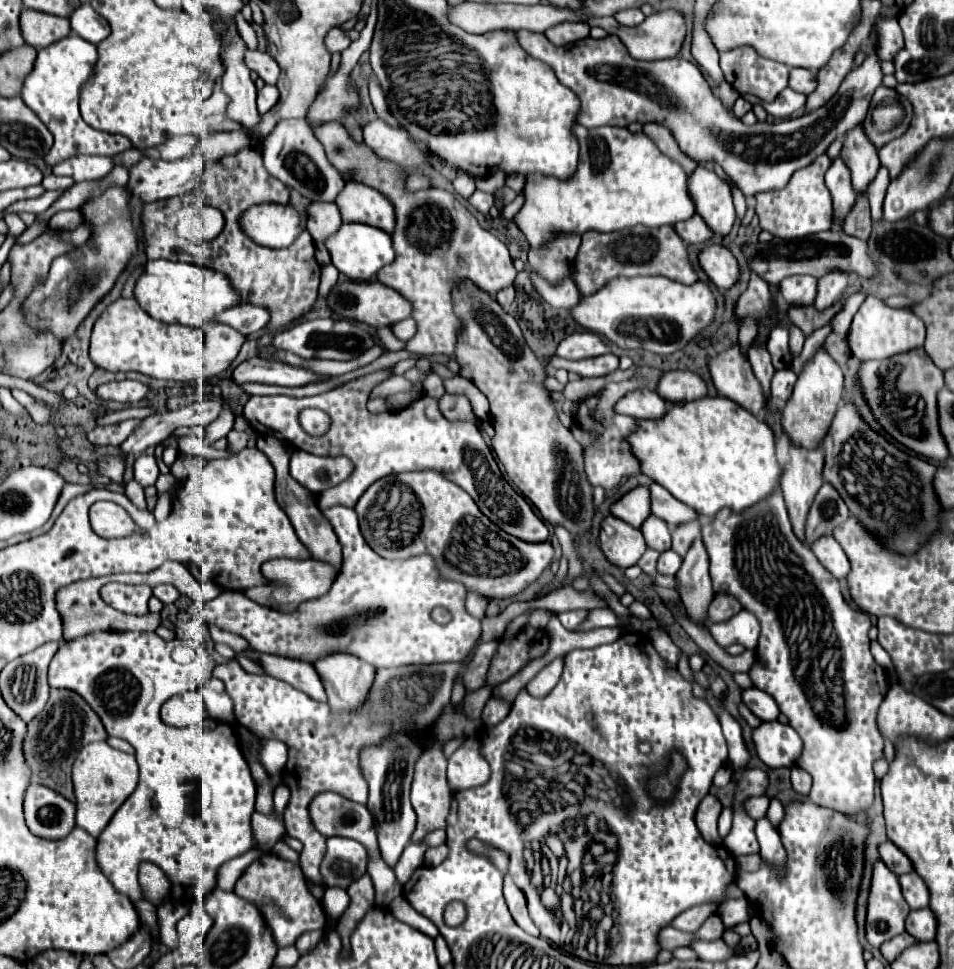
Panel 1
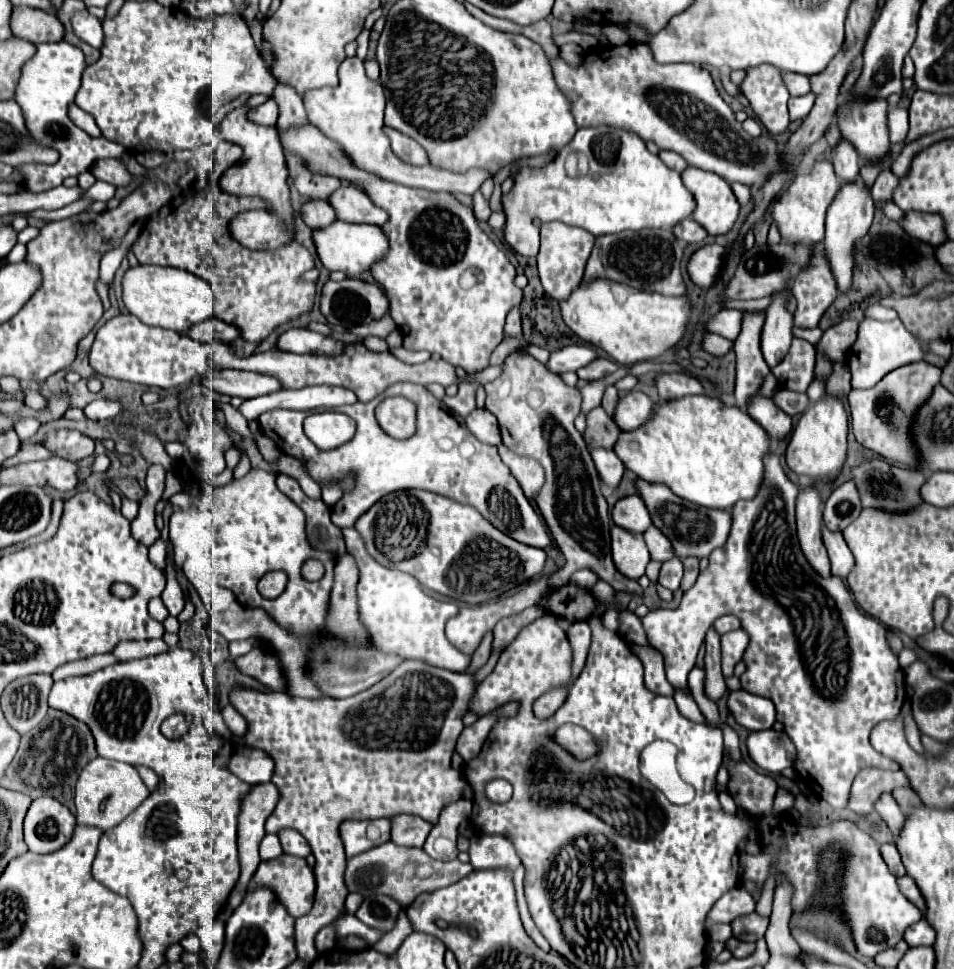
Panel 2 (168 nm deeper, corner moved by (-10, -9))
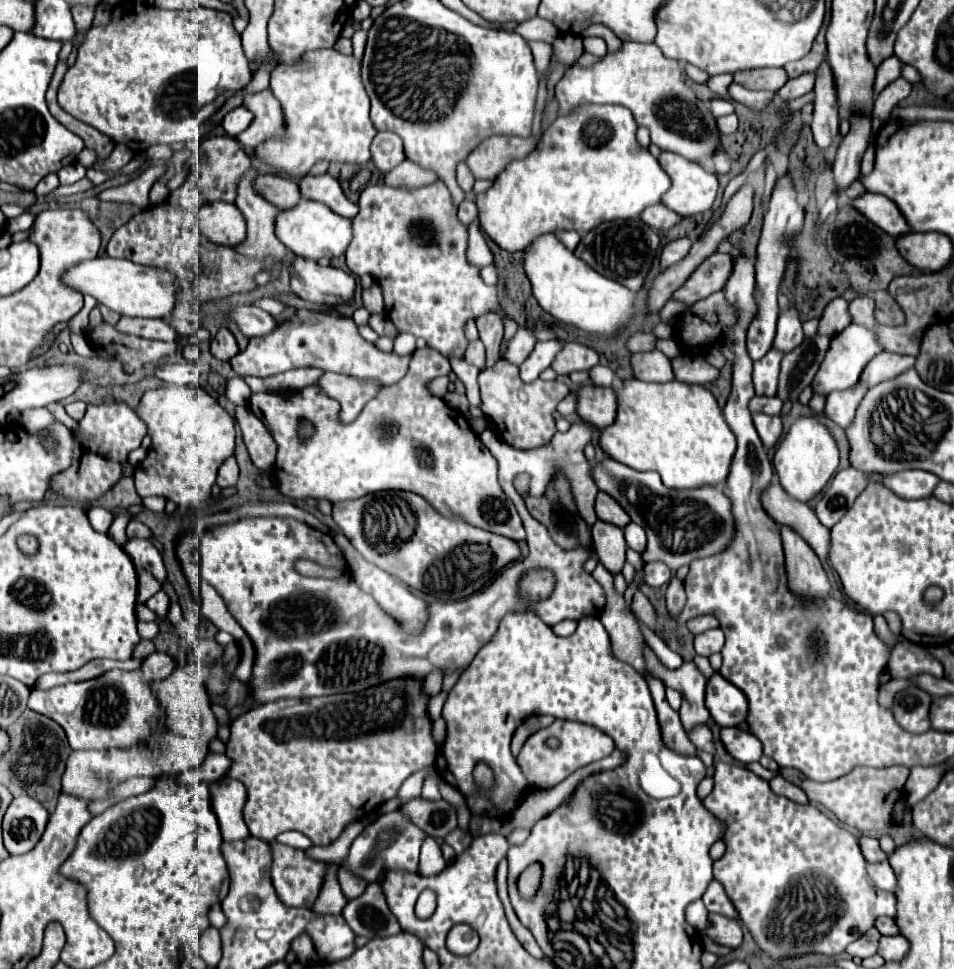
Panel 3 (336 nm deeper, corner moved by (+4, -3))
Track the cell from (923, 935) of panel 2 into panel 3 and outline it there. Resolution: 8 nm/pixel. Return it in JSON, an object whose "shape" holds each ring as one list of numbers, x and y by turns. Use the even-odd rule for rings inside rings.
{"shape":[[879,916,879,918,875,920,875,928,877,928,883,936,895,936,895,934,899,934,899,928,897,928,895,920,889,918,889,916]]}

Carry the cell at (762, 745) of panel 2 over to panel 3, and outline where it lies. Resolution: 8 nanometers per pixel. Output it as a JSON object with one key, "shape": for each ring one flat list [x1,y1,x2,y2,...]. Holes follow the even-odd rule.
{"shape":[[721,728,721,742,737,762,749,764,763,756,761,742,753,734,741,732,739,728]]}

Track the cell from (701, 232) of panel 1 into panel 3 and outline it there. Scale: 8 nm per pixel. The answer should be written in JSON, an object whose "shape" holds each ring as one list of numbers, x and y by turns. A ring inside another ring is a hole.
{"shape":[[653,204,649,208,645,208,645,212,641,212,641,220,645,220,645,224,657,228,657,230,669,230,671,226,675,226,681,216,677,216,677,212,669,210,663,204]]}

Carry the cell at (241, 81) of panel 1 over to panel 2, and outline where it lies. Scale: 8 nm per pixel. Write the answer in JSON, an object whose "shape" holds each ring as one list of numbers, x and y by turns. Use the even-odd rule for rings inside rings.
{"shape":[[241,106,241,108,231,110,223,118,219,132,221,132,223,140,235,142,245,150,245,156,221,176,221,188,225,192,237,194,237,196,261,196,261,198,265,198,271,204,271,212,275,212,277,216,287,220,289,226,293,226,293,212,289,206,289,186,287,186,287,164,283,158,277,128,259,126,257,122,251,122,249,106]]}

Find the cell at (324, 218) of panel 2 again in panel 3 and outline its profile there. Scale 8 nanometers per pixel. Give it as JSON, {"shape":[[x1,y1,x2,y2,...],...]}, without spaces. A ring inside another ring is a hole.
{"shape":[[277,174,257,176,257,188,261,188,261,196,265,196,265,200,269,200,279,210,289,210,301,200,299,186,293,180,281,178]]}

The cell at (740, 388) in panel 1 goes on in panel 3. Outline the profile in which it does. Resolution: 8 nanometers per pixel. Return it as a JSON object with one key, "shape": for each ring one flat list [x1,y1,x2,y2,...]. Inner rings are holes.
{"shape":[[753,414,753,424,759,432,759,438,763,440,765,448,773,448,783,432,781,418,779,416,767,416,767,414]]}

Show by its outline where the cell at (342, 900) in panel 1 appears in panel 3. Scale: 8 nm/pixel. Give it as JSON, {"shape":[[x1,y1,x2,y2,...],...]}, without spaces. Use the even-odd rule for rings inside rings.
{"shape":[[339,866,337,878,339,878,339,884,341,884,341,888,343,888,343,894,345,894,349,900,351,900,351,898,357,898,357,896,359,896,361,892,365,892,365,888,367,888,367,882,363,882,361,878,349,874,349,868]]}

